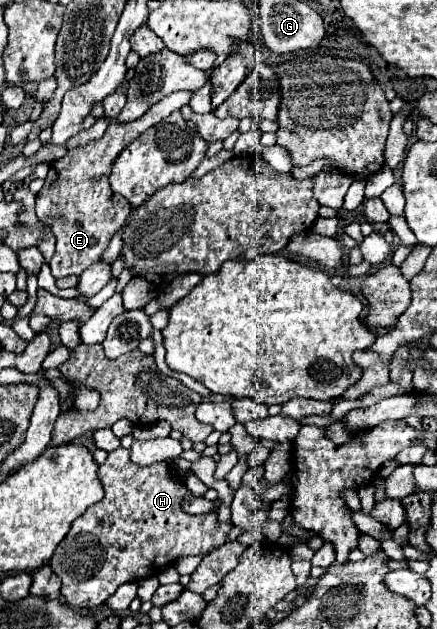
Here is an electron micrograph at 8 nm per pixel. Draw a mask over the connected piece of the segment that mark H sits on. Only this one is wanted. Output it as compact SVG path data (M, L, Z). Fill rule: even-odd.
M115 449L109 453L103 465L99 465L99 479L105 489L105 497L91 505L69 529L65 539L57 545L51 567L61 579L61 595L71 607L97 607L105 603L119 585L129 581L141 581L157 575L163 567L173 565L177 559L189 555L207 555L213 549L221 547L227 541L227 535L233 527L231 521L219 523L217 513L189 515L183 511L185 499L195 499L195 495L179 481L177 473L165 463L153 463L147 467L135 465L131 461L129 449Z

